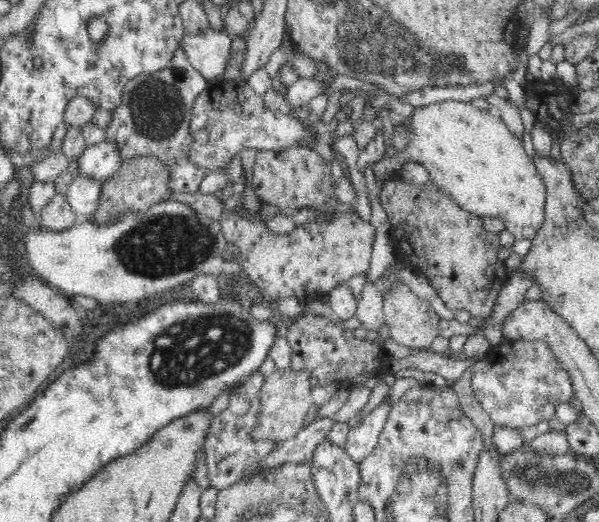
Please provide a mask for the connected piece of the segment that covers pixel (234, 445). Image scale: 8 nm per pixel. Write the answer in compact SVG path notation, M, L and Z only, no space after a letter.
M255 372L249 376L242 384L239 390L247 395L250 403L250 409L241 416L238 416L230 407L223 410L218 416L212 418L211 428L205 440L204 453L206 454L205 464L207 465L207 476L210 485L217 490L227 488L241 479L245 479L247 474L255 468L255 464L271 452L271 449L279 446L276 442L267 442L266 440L253 440L250 433L256 428L257 414L259 414L259 392L266 378L261 372Z

